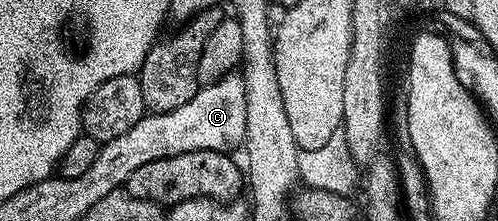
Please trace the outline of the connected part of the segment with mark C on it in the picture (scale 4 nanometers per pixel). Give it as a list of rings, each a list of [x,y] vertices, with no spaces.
[[[233,73],[226,75],[216,83],[205,84],[196,91],[191,101],[181,108],[171,110],[170,113],[148,113],[141,118],[133,129],[121,137],[116,137],[116,143],[110,141],[112,147],[106,143],[108,151],[102,146],[101,155],[96,153],[94,163],[104,171],[104,179],[100,183],[112,183],[108,175],[116,171],[116,183],[122,187],[128,180],[129,174],[142,165],[152,161],[164,160],[166,157],[180,156],[186,152],[222,151],[231,152],[232,148],[243,144],[247,136],[246,117],[248,116],[248,102],[246,101],[245,83],[243,76]]]

